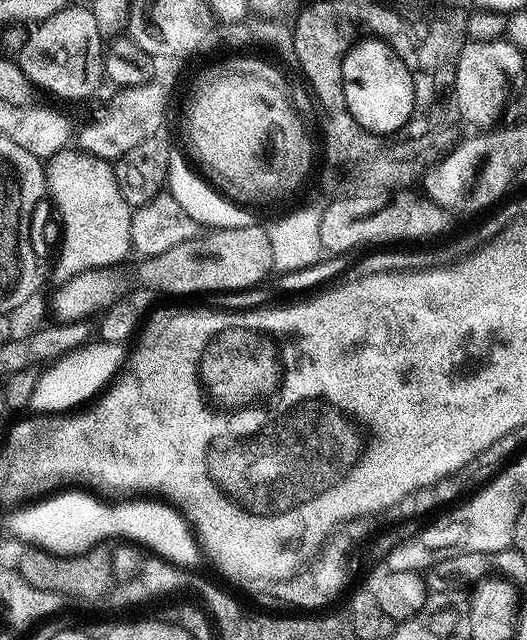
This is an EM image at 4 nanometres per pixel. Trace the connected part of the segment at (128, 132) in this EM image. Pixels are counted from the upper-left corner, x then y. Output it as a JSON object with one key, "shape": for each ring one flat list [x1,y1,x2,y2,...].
{"shape":[[156,55,152,58,152,76,138,86,119,88,116,94,90,121,77,132,79,150,108,162,115,162,140,145,142,141,157,138,166,117,166,99,176,77,177,58]]}

